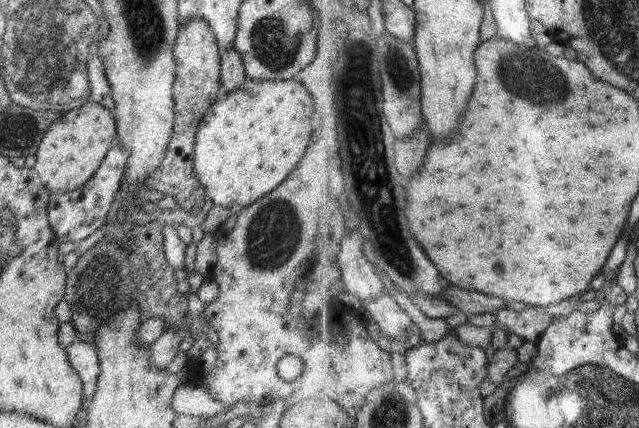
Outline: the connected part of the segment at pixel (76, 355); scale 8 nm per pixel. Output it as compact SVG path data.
M81 340L70 344L65 350L72 368L76 370L76 374L82 380L84 399L90 402L96 392L98 376L100 376L98 350L94 344L88 344Z

